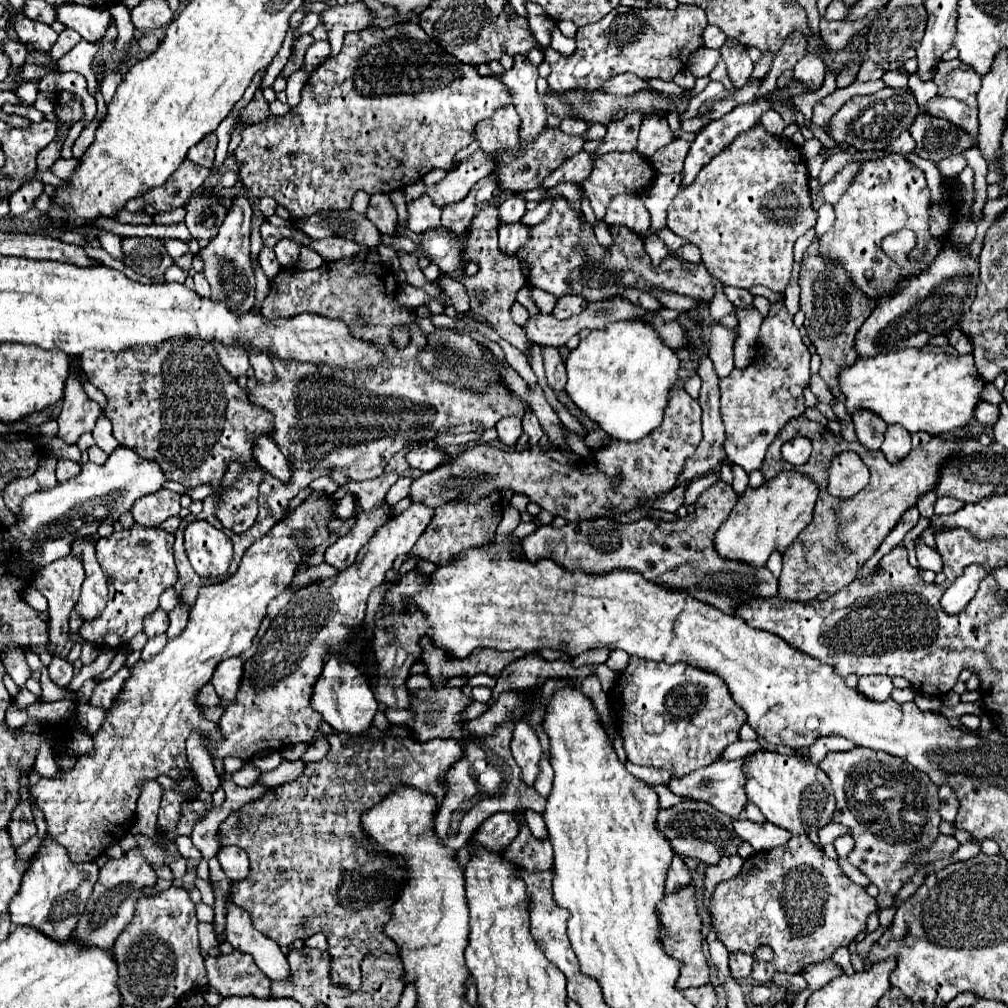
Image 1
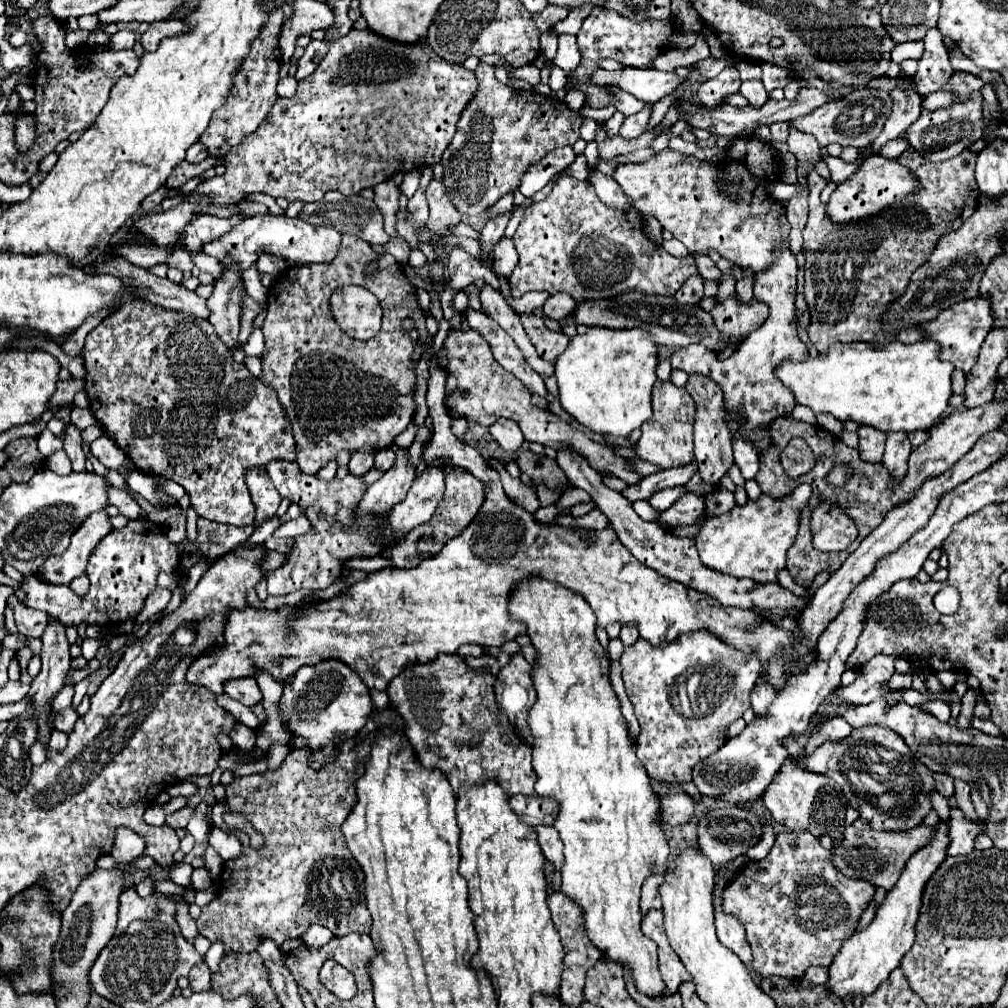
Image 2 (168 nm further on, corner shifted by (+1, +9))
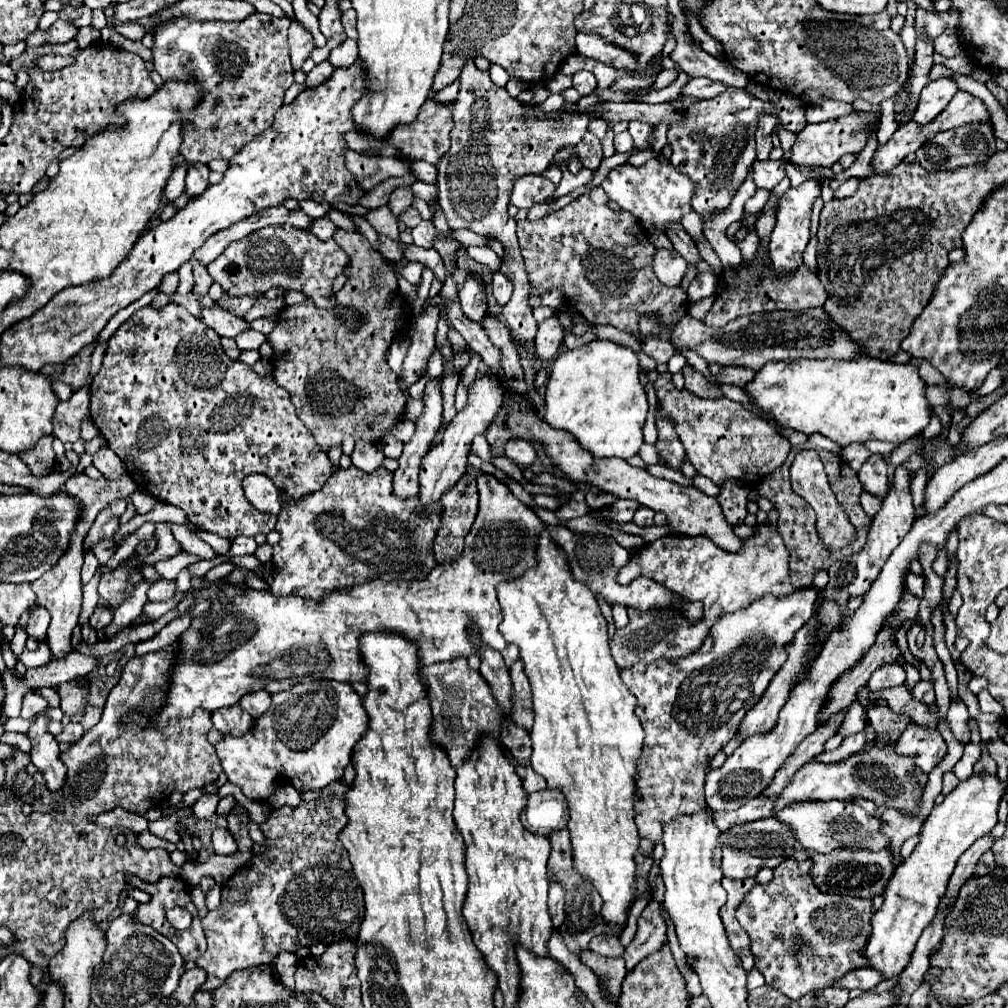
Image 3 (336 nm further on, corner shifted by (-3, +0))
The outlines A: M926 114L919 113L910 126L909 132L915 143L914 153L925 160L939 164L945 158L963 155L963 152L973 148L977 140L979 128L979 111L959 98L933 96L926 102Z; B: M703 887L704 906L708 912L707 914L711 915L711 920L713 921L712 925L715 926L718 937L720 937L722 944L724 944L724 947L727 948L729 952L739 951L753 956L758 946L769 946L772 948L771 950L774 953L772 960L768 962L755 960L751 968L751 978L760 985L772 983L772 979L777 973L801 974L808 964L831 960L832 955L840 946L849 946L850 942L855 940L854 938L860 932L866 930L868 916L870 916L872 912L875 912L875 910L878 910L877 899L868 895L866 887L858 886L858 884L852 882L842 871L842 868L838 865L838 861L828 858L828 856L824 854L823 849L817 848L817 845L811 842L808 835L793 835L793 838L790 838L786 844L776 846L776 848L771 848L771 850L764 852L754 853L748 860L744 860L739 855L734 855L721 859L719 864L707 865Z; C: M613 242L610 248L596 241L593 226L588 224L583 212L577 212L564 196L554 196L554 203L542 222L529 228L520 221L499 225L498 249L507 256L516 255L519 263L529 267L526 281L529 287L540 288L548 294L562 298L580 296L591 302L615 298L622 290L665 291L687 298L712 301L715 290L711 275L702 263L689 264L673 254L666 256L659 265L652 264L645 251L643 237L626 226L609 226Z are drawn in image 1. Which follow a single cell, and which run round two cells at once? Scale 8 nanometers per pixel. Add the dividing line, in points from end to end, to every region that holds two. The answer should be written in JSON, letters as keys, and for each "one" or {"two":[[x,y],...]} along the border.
{"A":{"two":[[926,113],[944,117],[964,128],[974,141]]},"B":{"two":[[745,860],[740,871],[734,877],[722,881],[714,889],[709,904],[711,914]]},"C":{"two":[[529,228],[528,238],[515,254]]}}

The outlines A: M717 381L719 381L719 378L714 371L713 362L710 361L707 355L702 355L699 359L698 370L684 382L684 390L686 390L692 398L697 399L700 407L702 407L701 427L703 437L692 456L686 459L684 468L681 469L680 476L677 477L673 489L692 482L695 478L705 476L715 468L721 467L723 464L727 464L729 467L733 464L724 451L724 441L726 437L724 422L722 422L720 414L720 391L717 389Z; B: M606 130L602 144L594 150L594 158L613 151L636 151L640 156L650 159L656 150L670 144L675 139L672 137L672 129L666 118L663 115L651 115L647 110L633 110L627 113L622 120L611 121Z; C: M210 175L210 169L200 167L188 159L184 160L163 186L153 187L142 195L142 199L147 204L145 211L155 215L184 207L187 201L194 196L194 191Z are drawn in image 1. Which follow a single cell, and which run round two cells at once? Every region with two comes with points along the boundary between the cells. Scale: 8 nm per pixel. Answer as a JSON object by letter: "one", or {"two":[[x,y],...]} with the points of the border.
{"A":{"two":[[696,372],[701,379],[698,399]]},"B":{"two":[[648,114],[641,120],[639,125],[635,150]]},"C":"one"}

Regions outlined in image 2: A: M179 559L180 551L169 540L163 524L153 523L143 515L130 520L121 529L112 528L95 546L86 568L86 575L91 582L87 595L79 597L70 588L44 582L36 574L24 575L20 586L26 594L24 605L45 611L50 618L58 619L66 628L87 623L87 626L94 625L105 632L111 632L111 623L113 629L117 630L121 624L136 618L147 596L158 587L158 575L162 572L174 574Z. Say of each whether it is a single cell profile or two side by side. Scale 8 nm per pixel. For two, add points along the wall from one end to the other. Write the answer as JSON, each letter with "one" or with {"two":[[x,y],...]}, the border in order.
{"A":"one"}

